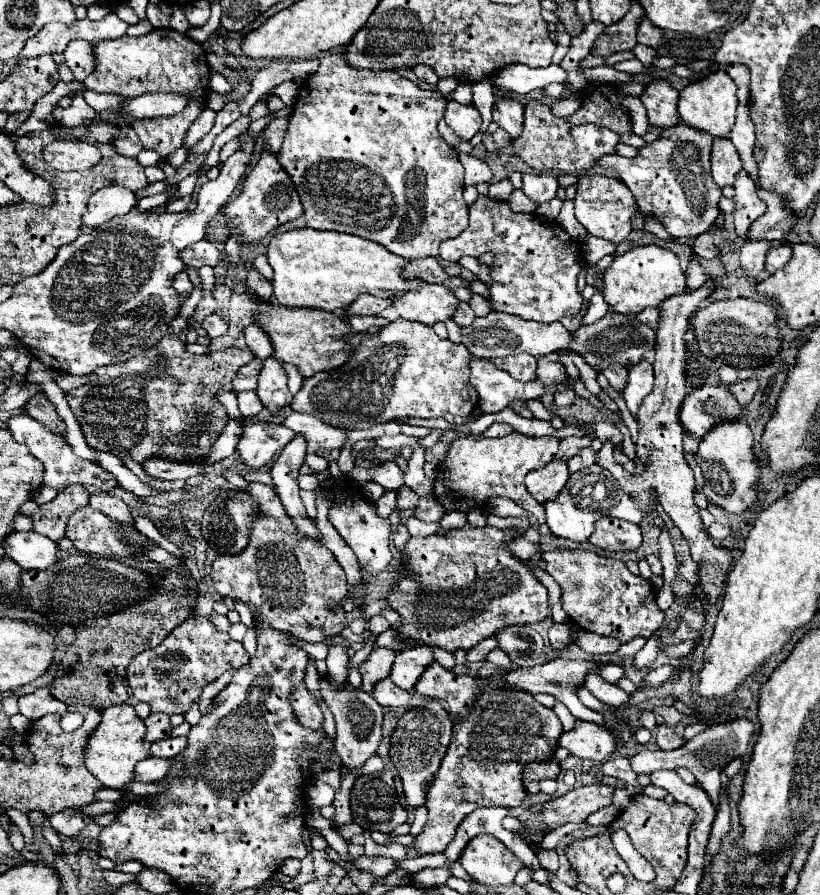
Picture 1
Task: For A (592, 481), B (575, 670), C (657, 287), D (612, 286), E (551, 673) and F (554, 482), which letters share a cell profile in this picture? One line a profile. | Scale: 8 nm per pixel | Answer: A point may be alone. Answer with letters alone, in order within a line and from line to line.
A
B E
C D
F

